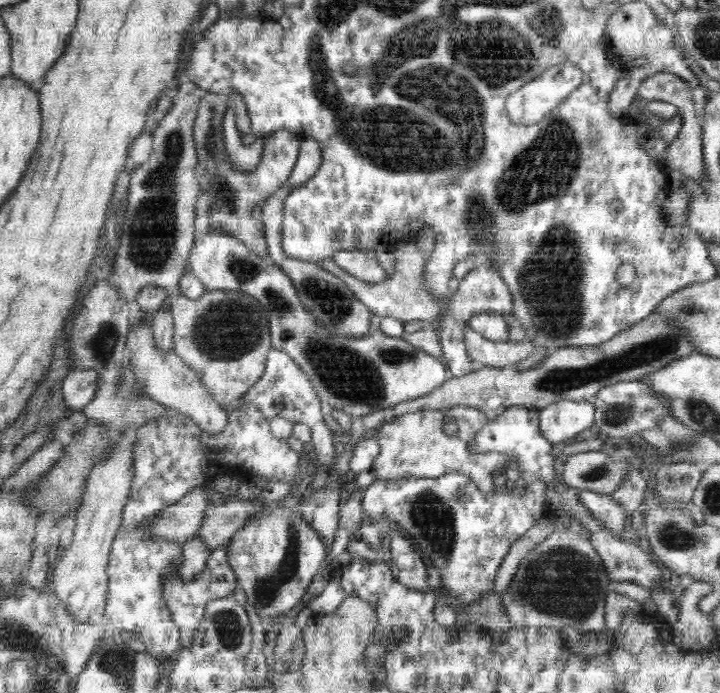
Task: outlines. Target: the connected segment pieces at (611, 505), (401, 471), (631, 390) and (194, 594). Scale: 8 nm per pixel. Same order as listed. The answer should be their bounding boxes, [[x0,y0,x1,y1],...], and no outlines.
[[580,490,629,533],[372,405,510,493],[593,379,670,438],[164,545,237,647]]

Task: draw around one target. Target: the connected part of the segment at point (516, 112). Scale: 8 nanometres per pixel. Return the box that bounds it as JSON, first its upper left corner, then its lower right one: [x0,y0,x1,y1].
[505,62,586,126]

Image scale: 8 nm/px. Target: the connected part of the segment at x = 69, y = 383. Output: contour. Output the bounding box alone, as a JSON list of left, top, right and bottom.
[62,367,100,410]

